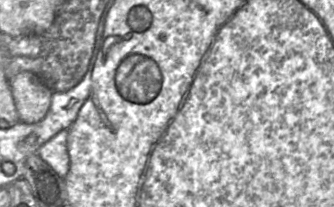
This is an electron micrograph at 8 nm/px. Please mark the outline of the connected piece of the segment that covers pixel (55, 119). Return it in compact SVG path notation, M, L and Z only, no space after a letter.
M101 16L99 20L93 54L84 78L67 92L53 92L50 108L46 116L39 121L40 129L26 134L26 137L31 134L36 136L35 144L28 145L37 146L39 149L60 131L68 130L76 120L80 108L87 100L91 91L92 73L103 44L106 19L105 16Z

